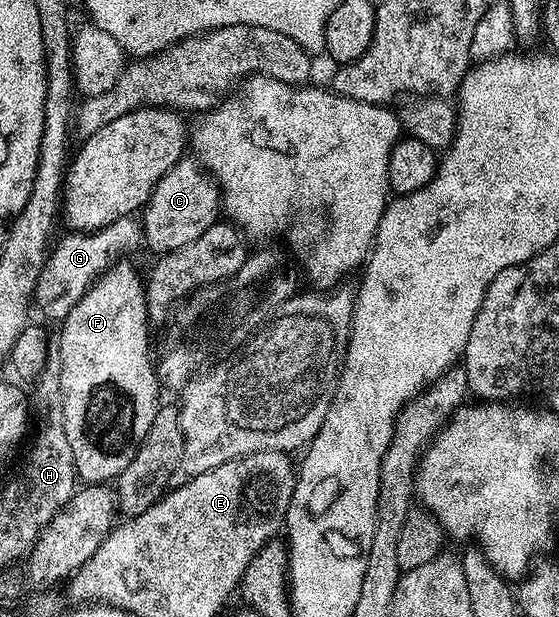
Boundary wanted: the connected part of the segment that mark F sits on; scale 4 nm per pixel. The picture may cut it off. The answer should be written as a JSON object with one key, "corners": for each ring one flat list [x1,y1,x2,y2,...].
{"corners":[[119,260,110,266,90,286,90,290,77,304,68,312,68,316,61,319,62,335,58,338,58,350,56,357,60,360,60,388,62,389,62,407,64,408,64,432,68,432,68,444,72,444,72,456,74,457,75,475,86,484,106,484,117,479,118,475,132,464,144,436,148,436,148,428,152,428,152,420,156,420,156,412,160,405,158,390,158,372,155,359,152,357,152,346,150,350,150,325,152,319,146,308,146,288,143,275,138,275,136,267,130,260]]}

